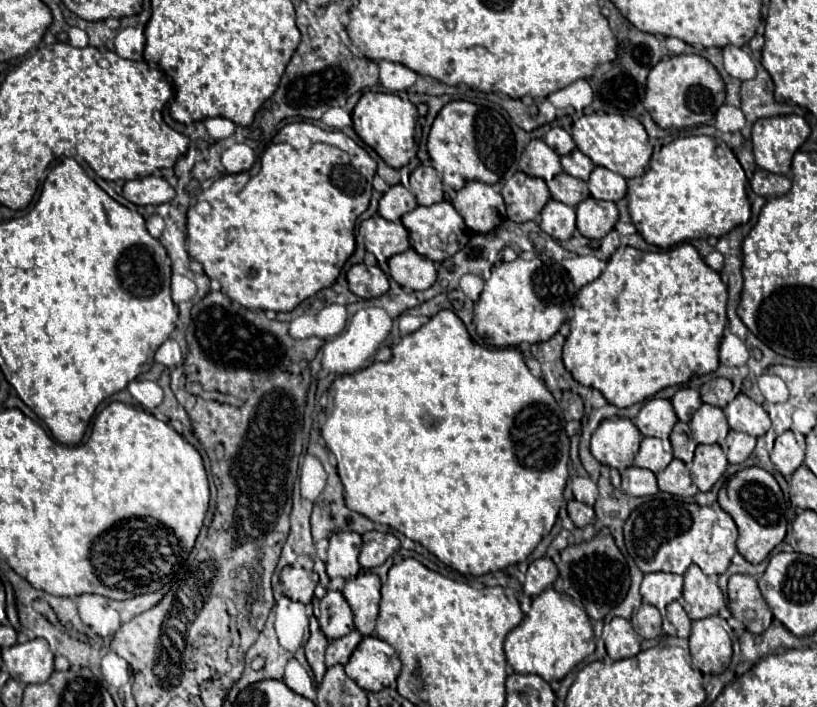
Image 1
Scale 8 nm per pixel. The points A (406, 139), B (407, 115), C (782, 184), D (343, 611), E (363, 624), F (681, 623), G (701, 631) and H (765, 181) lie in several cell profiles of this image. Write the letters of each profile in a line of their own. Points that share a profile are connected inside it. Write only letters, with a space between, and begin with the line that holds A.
A B
C H
D
E
F
G

